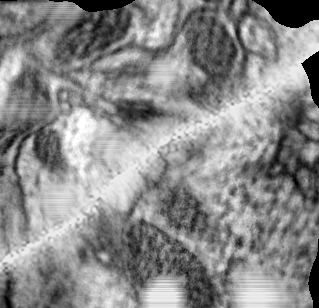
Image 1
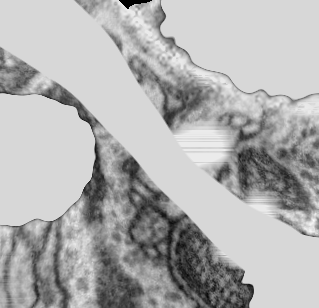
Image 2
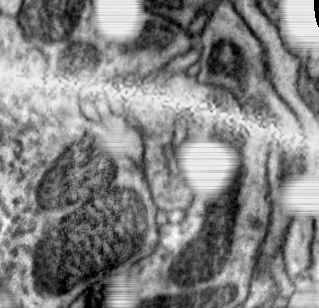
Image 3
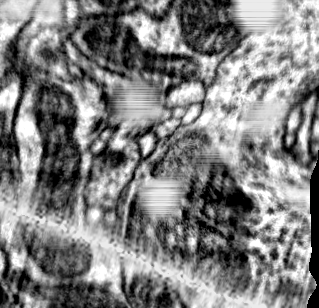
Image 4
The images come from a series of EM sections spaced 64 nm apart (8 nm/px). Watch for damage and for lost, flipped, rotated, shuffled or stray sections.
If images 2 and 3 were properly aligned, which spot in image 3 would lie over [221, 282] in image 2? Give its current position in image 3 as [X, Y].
[94, 243]

